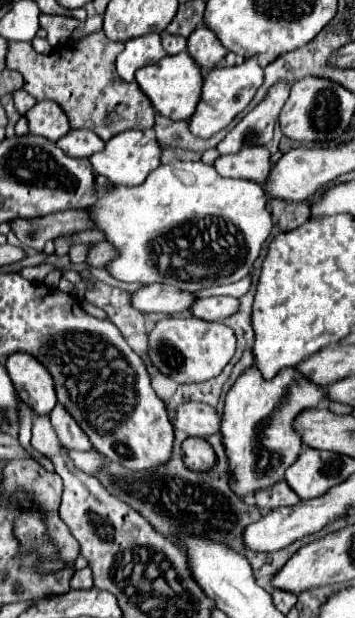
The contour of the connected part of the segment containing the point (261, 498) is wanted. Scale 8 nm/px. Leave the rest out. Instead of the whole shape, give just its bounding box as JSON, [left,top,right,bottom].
[256,481,300,511]

